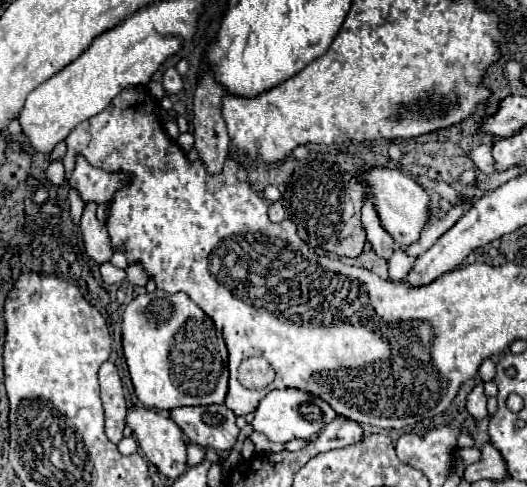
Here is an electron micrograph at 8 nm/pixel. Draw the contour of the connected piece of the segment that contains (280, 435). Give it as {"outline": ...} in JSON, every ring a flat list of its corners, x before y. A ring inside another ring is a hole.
{"outline":[[276,389,270,391,258,405,256,417,252,421,254,431,264,433,270,441,286,443,292,439,314,439,324,425,328,425,336,417,336,411,320,397,306,393,302,389]]}

